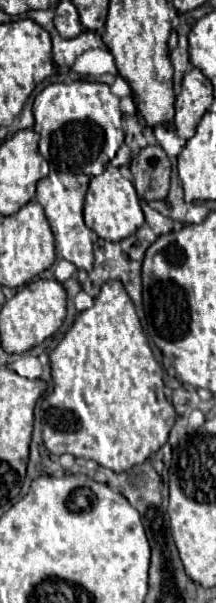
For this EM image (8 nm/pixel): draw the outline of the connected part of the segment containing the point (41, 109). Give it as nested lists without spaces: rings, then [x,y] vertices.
[[[75,80],[69,84],[49,84],[35,96],[33,116],[33,128],[41,136],[39,152],[55,170],[61,172],[97,176],[123,144],[123,112],[119,108],[119,98],[101,82]]]

